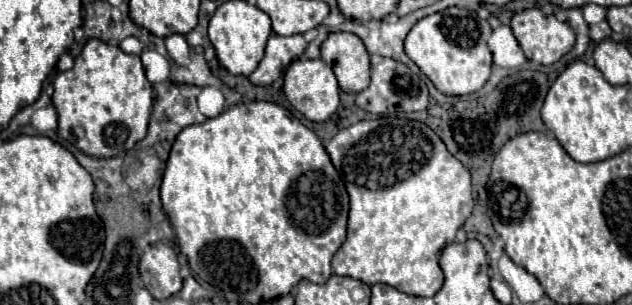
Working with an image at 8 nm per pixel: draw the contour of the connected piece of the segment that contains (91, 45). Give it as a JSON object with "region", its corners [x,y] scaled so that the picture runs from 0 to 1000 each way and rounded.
{"region":[[[153,125],[141,131],[119,190],[119,216],[87,249],[84,295],[84,348],[93,374],[93,446],[141,511],[191,511],[233,439],[242,282],[229,256],[223,190],[195,170],[182,144]]]}

